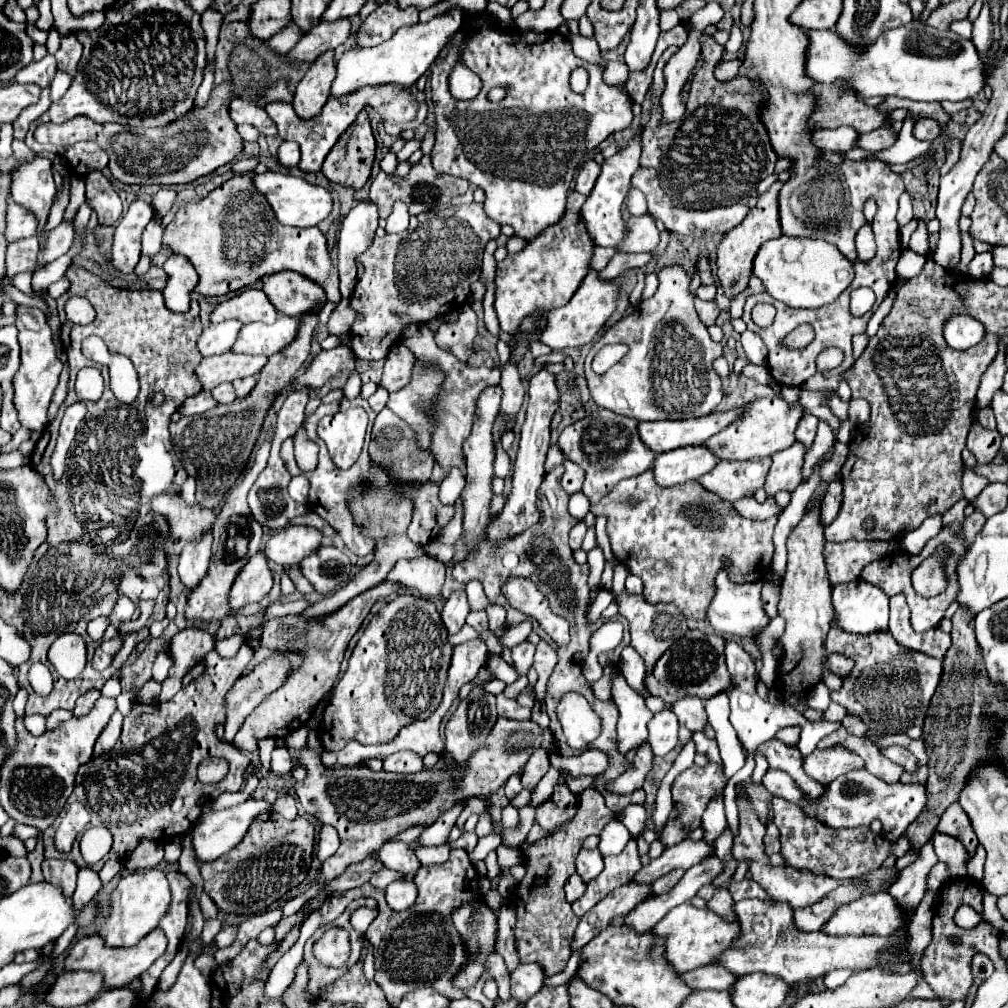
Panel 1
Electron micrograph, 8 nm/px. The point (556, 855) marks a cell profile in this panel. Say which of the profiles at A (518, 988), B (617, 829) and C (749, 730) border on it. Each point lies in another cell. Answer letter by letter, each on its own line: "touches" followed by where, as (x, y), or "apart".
A: touches (536, 963)
B: touches (606, 824)
C: apart

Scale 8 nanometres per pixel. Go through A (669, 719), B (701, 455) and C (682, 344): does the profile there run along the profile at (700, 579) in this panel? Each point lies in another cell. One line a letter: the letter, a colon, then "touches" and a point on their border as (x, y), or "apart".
A: apart
B: touches (671, 485)
C: apart

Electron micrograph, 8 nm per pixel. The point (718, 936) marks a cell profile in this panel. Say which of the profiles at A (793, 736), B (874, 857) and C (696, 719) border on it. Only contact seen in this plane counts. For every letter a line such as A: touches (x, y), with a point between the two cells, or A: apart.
A: apart
B: apart
C: apart

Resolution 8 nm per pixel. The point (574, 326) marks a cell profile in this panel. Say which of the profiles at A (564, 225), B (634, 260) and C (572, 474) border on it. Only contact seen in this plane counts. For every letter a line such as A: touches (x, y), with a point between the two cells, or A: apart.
A: touches (561, 305)
B: touches (602, 278)
C: apart

